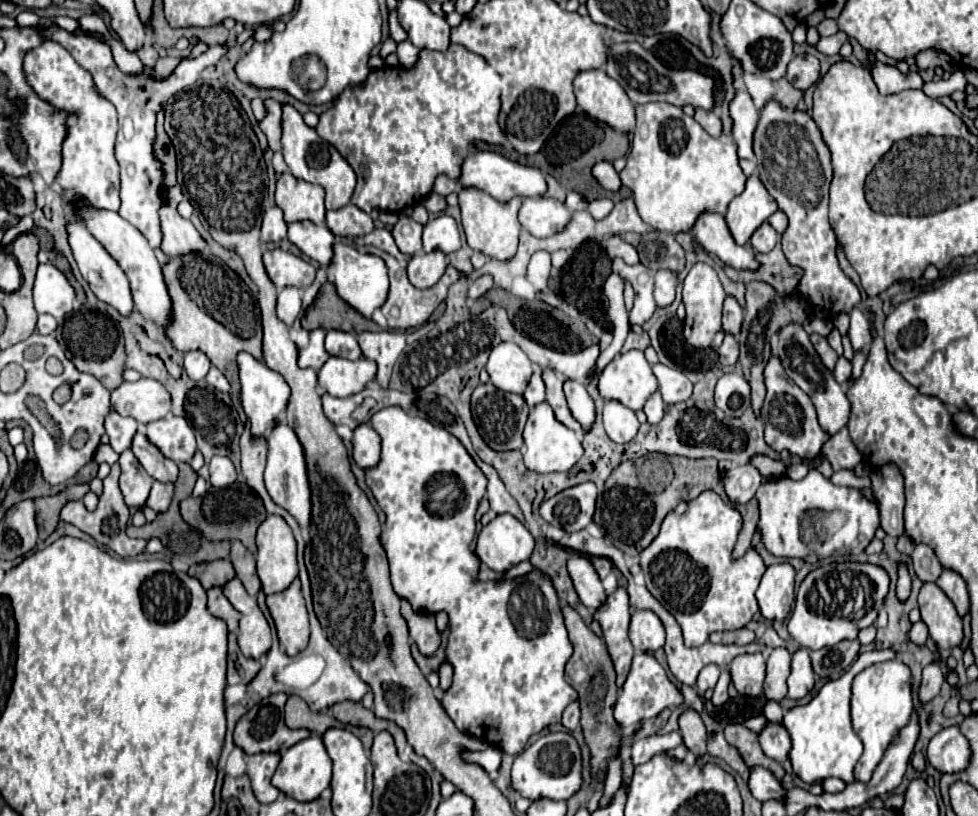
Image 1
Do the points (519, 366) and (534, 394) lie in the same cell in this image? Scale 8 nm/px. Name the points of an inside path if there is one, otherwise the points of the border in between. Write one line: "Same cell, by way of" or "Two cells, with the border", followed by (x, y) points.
Two cells, with the border (522, 395), (524, 393), (524, 390), (526, 390), (526, 386), (528, 386), (530, 378), (532, 377), (534, 366)

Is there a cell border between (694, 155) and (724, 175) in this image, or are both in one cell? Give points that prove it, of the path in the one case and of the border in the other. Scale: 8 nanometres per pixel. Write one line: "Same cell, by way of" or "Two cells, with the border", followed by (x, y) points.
Same cell, by way of (709, 168)

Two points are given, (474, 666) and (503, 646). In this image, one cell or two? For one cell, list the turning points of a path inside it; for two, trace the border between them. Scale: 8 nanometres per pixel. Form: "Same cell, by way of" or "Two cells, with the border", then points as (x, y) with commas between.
Same cell, by way of (488, 655)

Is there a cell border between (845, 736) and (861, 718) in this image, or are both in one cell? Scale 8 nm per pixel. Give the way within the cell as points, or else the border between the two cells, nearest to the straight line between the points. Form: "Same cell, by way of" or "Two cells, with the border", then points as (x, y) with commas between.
Two cells, with the border (855, 674), (851, 685), (851, 721), (854, 732), (863, 742), (863, 754), (860, 756), (854, 770), (855, 779)

